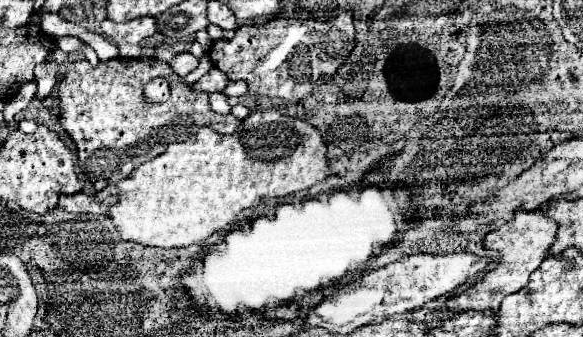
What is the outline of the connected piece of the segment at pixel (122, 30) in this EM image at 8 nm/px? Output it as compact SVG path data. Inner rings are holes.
M136 18L132 22L122 22L122 24L104 20L102 32L114 44L138 44L156 32L156 20L154 18Z

